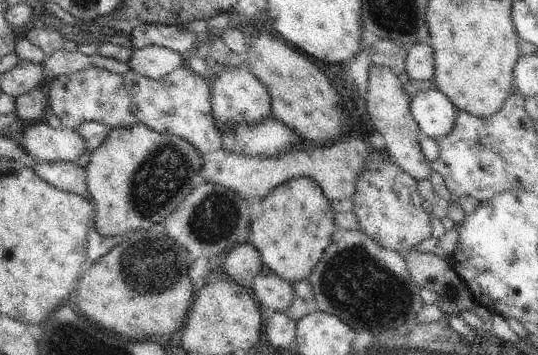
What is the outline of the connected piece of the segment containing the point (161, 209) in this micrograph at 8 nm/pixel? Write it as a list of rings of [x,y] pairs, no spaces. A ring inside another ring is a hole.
[[[144,123],[113,128],[105,141],[90,154],[86,184],[93,199],[93,227],[104,236],[126,236],[149,229],[171,215],[184,199],[203,181],[200,177],[204,161],[186,139],[173,134],[156,132]]]

